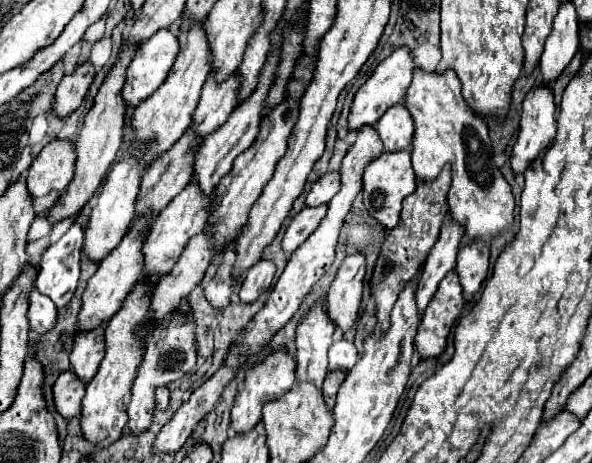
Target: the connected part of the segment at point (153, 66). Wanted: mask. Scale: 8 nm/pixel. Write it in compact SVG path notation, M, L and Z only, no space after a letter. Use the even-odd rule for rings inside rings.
M161 29L139 45L131 65L127 67L125 85L121 89L127 107L137 107L165 81L177 53L179 43L169 29Z

